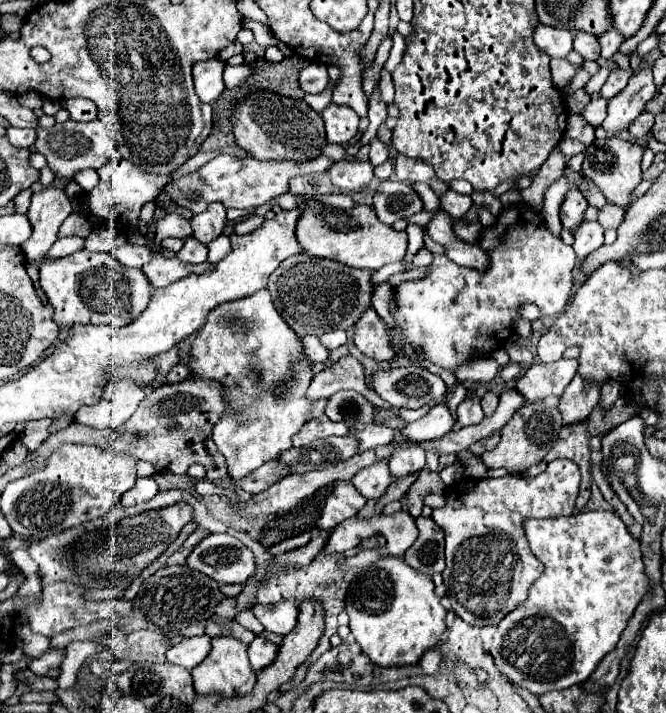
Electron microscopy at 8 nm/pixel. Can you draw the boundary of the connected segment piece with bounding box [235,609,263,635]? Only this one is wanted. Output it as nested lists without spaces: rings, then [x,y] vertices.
[[[243,609],[243,611],[239,611],[237,615],[235,615],[235,621],[237,623],[241,623],[243,627],[247,627],[247,629],[251,629],[253,633],[261,633],[263,631],[263,625],[255,619],[255,615],[253,615],[253,611],[251,609]]]

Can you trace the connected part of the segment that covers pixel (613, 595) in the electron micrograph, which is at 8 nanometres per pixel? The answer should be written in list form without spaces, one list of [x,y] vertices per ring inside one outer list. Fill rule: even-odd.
[[[585,511],[557,519],[529,519],[523,527],[531,551],[545,565],[545,571],[529,589],[525,603],[499,621],[489,653],[497,671],[503,673],[511,685],[527,689],[533,695],[543,695],[587,681],[599,661],[615,649],[635,607],[649,591],[649,579],[643,569],[639,541],[629,535],[615,511]]]

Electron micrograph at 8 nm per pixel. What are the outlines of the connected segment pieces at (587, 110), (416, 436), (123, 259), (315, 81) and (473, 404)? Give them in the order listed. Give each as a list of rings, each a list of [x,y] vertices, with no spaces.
[[[599,97],[599,99],[591,99],[585,107],[583,107],[583,113],[585,121],[593,127],[599,127],[603,123],[603,119],[607,117],[607,99]]]
[[[435,405],[429,409],[427,415],[423,415],[419,421],[409,423],[401,433],[407,435],[411,441],[431,441],[431,439],[441,439],[447,435],[453,427],[453,417],[449,413],[447,405]]]
[[[125,243],[117,249],[113,249],[113,255],[119,259],[119,263],[123,263],[125,267],[143,267],[145,263],[149,263],[149,249],[145,245],[133,245],[133,243]]]
[[[311,65],[299,73],[299,85],[305,93],[321,93],[331,83],[325,65]]]
[[[483,387],[475,389],[475,393],[473,393],[471,397],[467,397],[467,399],[463,399],[463,403],[457,407],[457,415],[459,415],[457,421],[459,421],[463,427],[473,425],[473,423],[479,423],[479,421],[485,417],[485,415],[483,415],[483,409],[481,409],[481,405],[479,405],[481,393],[485,393]]]

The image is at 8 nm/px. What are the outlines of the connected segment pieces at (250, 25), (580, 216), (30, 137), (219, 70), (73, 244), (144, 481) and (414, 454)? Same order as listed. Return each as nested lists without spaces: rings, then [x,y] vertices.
[[[245,19],[245,21],[243,21],[243,27],[245,27],[245,29],[251,29],[251,31],[255,33],[255,39],[257,39],[257,43],[259,43],[259,45],[263,45],[263,47],[277,45],[277,39],[273,37],[273,33],[269,31],[269,27],[267,27],[267,25]]]
[[[569,193],[559,209],[559,219],[561,219],[561,225],[563,229],[569,229],[569,231],[575,231],[581,221],[585,219],[585,211],[587,211],[587,201],[583,199],[583,195],[579,193]]]
[[[7,127],[7,139],[15,147],[25,147],[29,149],[35,143],[35,131],[33,129],[17,129],[17,127]]]
[[[219,59],[195,63],[195,67],[193,67],[195,93],[203,103],[213,103],[223,93],[223,89],[225,89],[223,67],[225,67],[225,63]]]
[[[71,235],[71,237],[61,237],[53,243],[53,247],[49,249],[47,257],[49,259],[59,259],[59,257],[65,257],[65,255],[71,255],[73,251],[79,251],[85,247],[85,239],[83,237],[77,237],[77,235]]]
[[[139,477],[135,487],[129,489],[123,497],[121,497],[121,505],[123,507],[129,507],[129,505],[135,505],[135,503],[145,503],[149,501],[151,497],[157,495],[157,483],[153,481],[153,477]]]
[[[401,437],[401,441],[397,441],[395,451],[391,453],[389,469],[393,477],[405,477],[413,471],[421,471],[425,467],[425,451],[417,445],[417,443],[403,443],[407,441],[405,437]]]

